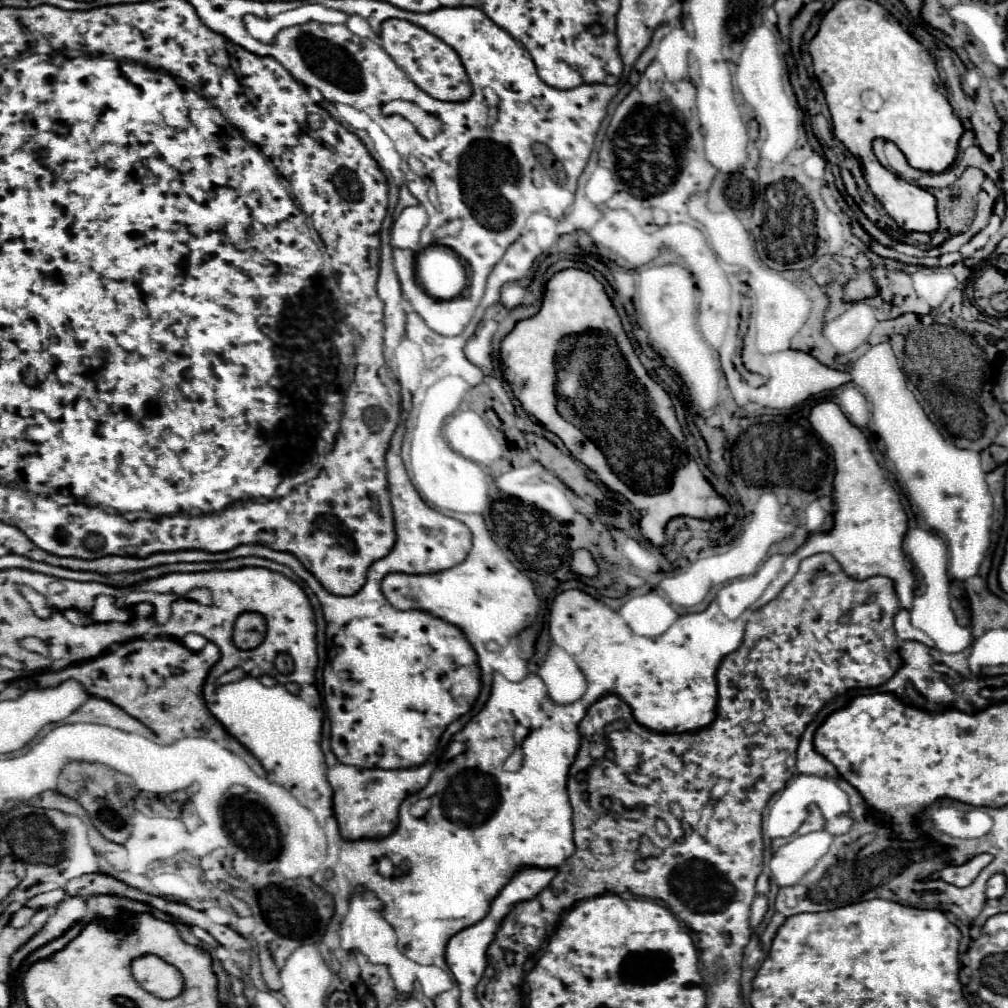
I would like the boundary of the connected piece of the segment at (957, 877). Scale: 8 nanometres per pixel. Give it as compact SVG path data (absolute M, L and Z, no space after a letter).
M983 853L983 855L977 855L977 857L973 857L971 861L959 865L959 867L949 865L949 867L933 873L933 877L943 879L943 881L947 881L947 883L951 883L951 885L957 885L957 887L965 887L965 885L969 885L969 883L977 877L977 873L979 873L991 859L993 859L991 855Z

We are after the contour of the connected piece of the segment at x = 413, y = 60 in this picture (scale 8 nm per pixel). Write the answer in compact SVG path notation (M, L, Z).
M389 19L381 25L381 43L383 49L391 55L391 59L407 73L407 77L433 99L461 103L471 97L473 89L459 55L447 43L443 43L439 37L431 35L423 27L403 19Z

